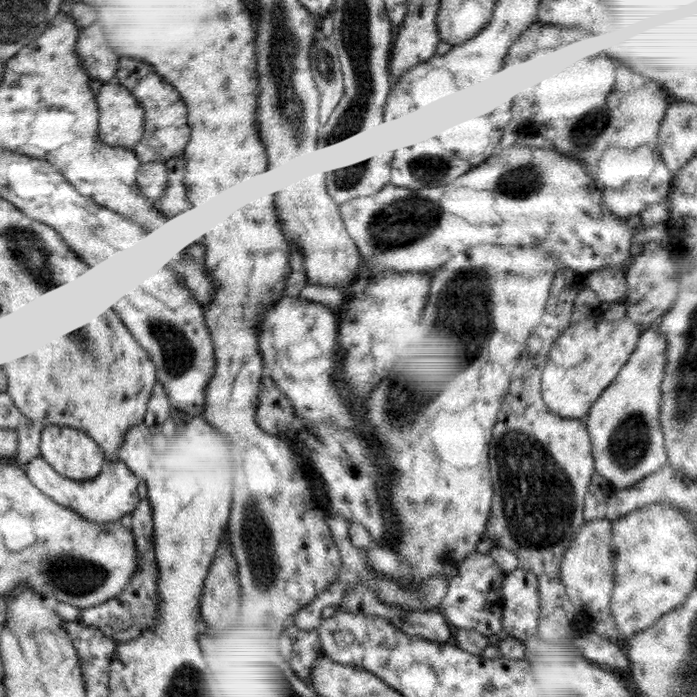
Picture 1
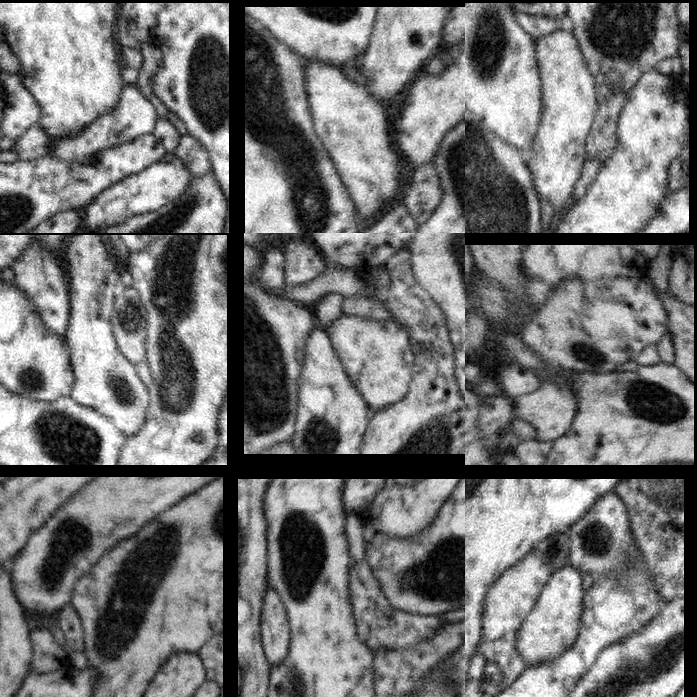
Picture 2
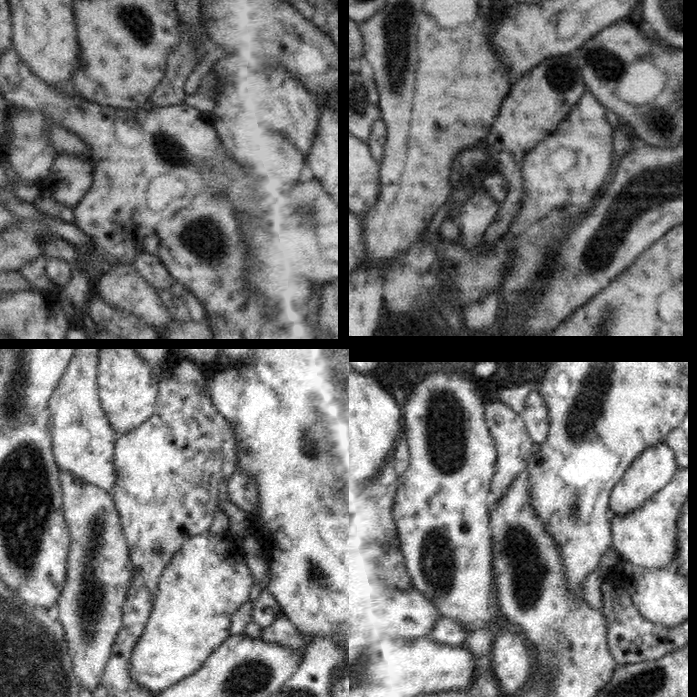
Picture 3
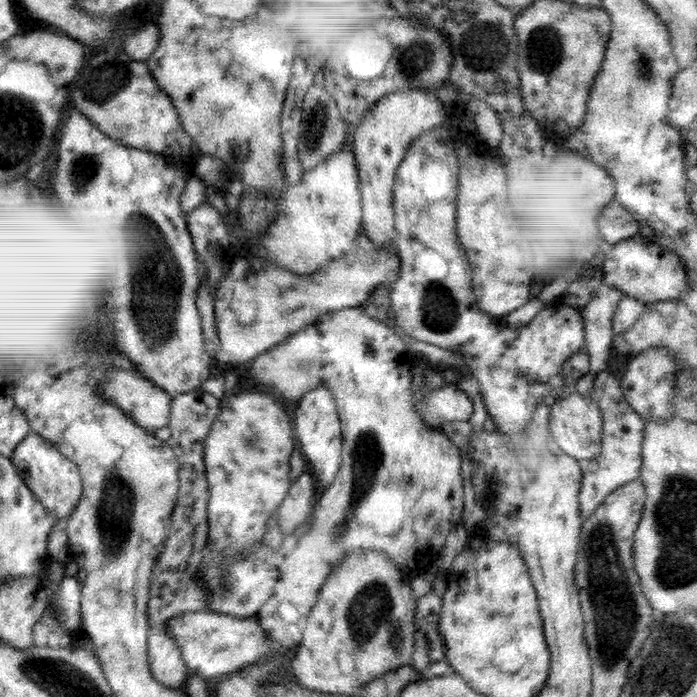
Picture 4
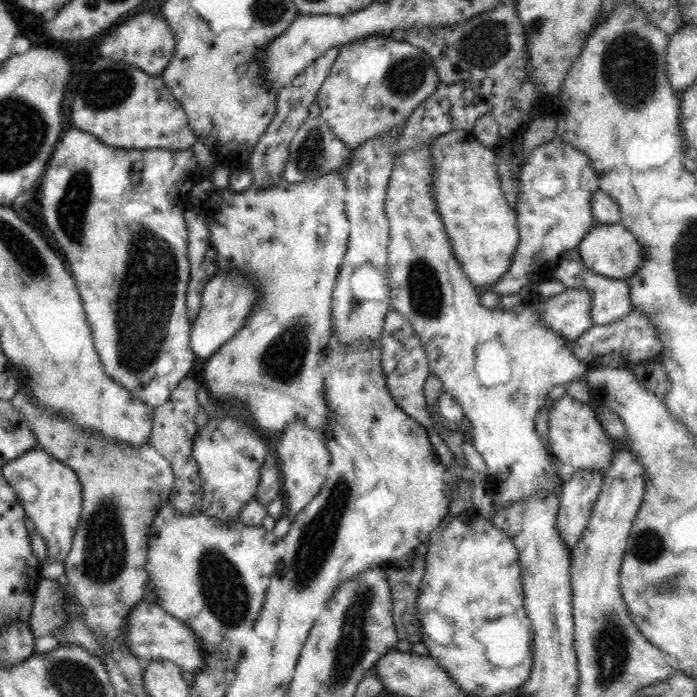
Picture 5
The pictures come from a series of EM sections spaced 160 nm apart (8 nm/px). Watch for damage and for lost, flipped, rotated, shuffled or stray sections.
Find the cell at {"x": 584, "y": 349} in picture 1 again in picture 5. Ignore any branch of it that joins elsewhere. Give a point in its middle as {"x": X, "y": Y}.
{"x": 577, "y": 439}

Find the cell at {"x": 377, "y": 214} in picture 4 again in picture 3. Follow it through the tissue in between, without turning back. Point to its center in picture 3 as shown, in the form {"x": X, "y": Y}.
{"x": 278, "y": 99}

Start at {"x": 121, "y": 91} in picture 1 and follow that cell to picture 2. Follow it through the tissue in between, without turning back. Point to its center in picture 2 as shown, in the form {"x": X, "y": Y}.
{"x": 549, "y": 630}

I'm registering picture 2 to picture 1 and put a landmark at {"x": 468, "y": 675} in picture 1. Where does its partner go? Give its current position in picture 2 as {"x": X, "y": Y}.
{"x": 7, "y": 179}

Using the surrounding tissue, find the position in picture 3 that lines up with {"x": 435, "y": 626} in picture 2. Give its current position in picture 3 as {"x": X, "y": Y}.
{"x": 672, "y": 628}

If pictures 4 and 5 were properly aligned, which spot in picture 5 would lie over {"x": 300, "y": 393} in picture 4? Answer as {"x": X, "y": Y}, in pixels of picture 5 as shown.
{"x": 284, "y": 383}

